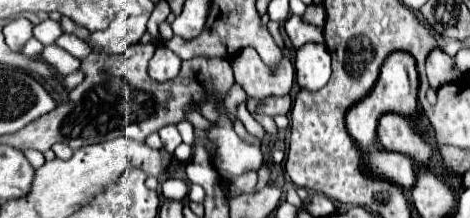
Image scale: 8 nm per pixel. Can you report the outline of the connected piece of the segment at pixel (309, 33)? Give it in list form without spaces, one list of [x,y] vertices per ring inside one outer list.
[[[290,16],[288,22],[284,24],[284,30],[288,34],[288,38],[292,40],[292,46],[298,50],[302,44],[308,44],[308,42],[324,42],[324,34],[320,28],[316,26],[310,26],[310,24],[304,24],[300,20],[300,16]]]

